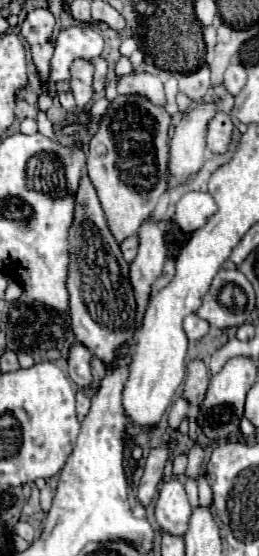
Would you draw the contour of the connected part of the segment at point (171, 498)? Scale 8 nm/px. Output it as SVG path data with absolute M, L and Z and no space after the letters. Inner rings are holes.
M180 480L164 482L156 502L156 522L160 524L160 528L168 534L182 536L188 528L190 514L192 506L188 502L184 484Z

